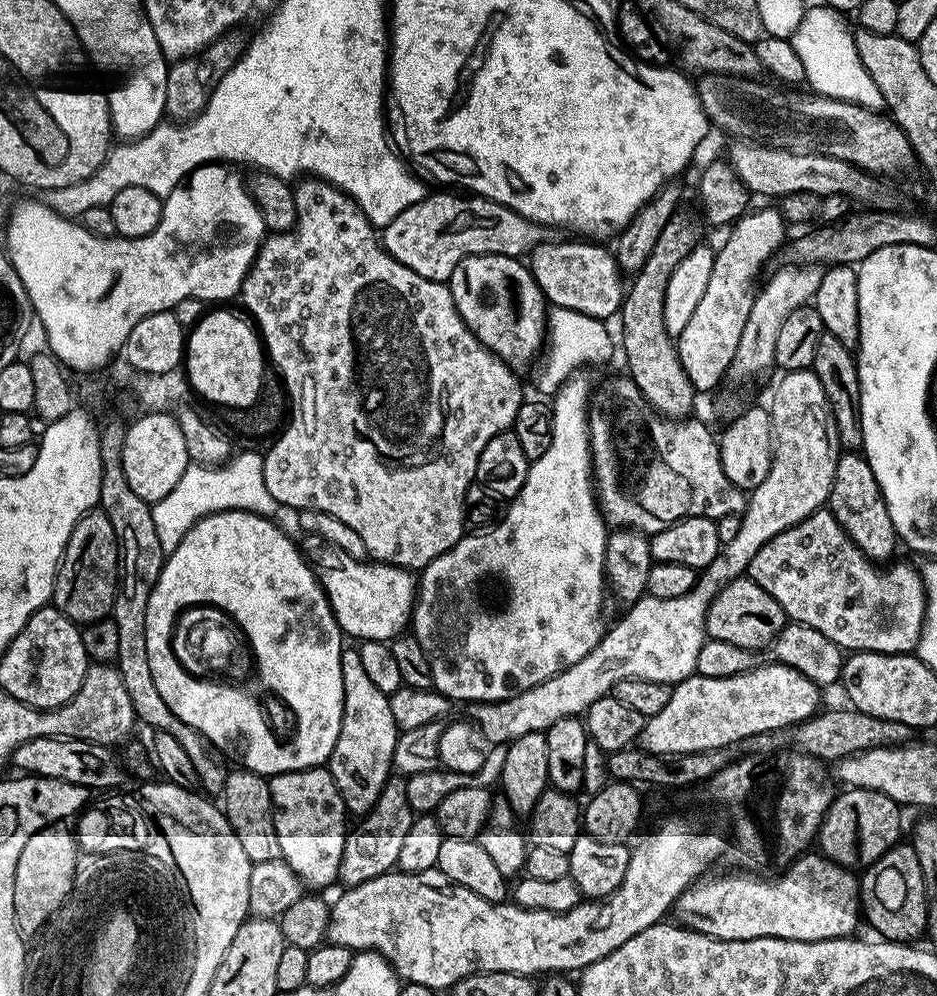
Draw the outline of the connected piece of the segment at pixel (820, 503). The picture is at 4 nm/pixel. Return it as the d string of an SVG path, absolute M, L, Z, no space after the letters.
M803 368L797 372L784 372L781 380L777 382L776 389L772 392L772 401L766 404L770 426L772 427L772 461L766 478L762 478L762 486L751 489L748 504L744 507L740 517L738 535L729 544L723 545L719 554L699 573L695 586L682 598L654 598L645 594L641 600L627 609L628 612L616 625L609 627L598 646L586 654L574 666L564 668L557 676L543 680L538 686L528 688L510 699L502 701L475 701L465 705L465 717L475 724L481 737L492 746L504 746L523 734L535 732L547 733L554 722L567 716L580 716L587 712L594 701L609 695L613 686L626 678L635 680L649 680L663 684L681 684L686 678L696 675L698 666L698 650L702 650L706 639L706 614L708 607L731 580L739 580L745 575L758 550L770 542L778 534L802 522L807 516L821 511L828 503L828 495L834 486L834 470L837 457L832 456L830 433L833 431L832 411L830 402L826 398L826 390L822 390L822 382L811 370Z

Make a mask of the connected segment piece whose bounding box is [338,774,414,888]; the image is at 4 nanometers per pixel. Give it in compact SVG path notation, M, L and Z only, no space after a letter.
M403 775L389 776L382 794L378 794L378 802L374 802L372 809L359 817L360 825L348 832L338 877L344 888L362 886L362 882L370 882L370 878L378 878L397 867L398 853L402 851L414 819L410 798L406 798L407 786L408 781Z

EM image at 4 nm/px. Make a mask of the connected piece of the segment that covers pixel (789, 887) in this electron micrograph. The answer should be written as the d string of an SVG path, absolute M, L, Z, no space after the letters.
M819 854L797 856L775 878L765 878L747 870L736 870L733 876L716 876L713 880L706 880L693 884L676 899L674 916L677 916L675 919L683 927L719 940L749 940L771 936L802 942L838 940L851 937L855 933L852 931L855 930L856 923L861 923L862 920L857 873Z

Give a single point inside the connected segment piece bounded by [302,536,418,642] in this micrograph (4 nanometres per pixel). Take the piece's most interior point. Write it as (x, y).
(370, 601)

